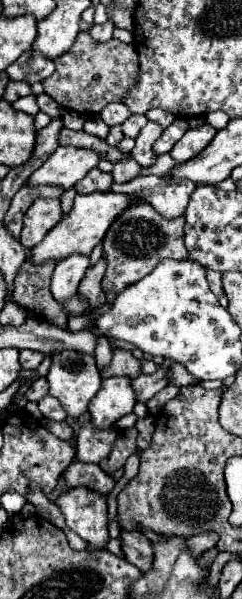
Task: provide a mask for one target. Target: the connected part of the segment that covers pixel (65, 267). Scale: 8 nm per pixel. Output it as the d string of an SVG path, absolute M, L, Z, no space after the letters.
M73 253L71 257L59 261L51 279L53 297L57 301L67 301L75 293L87 269L89 269L89 257L79 257L79 253Z

